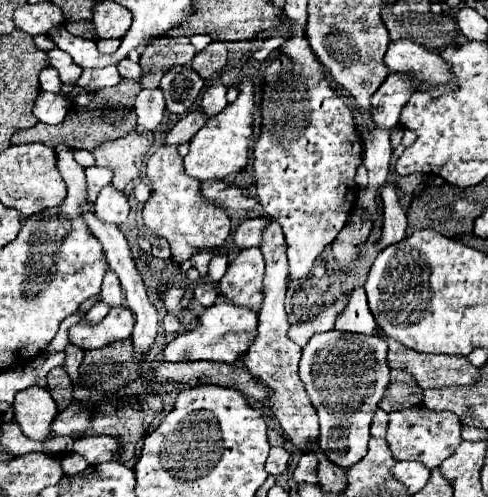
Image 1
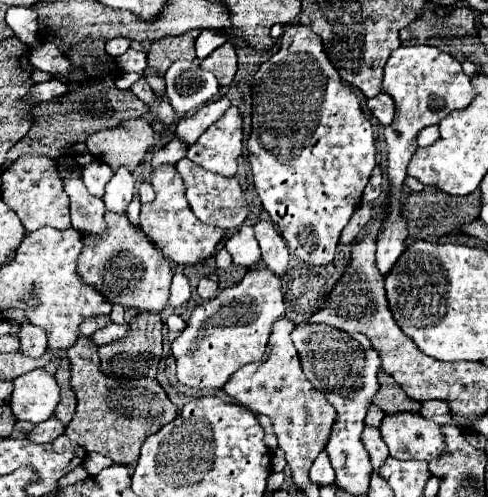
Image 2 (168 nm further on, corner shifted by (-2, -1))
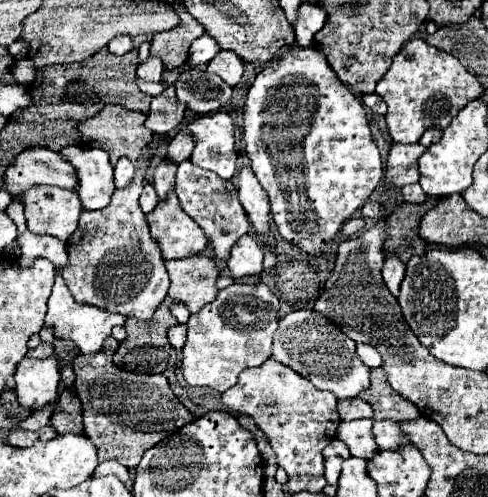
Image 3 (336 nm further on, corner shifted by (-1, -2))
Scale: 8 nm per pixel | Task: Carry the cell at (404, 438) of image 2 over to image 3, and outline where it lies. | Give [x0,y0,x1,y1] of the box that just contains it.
[372,420,406,450]

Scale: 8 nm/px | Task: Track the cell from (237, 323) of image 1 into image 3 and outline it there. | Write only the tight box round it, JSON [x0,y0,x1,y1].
[182,282,280,392]

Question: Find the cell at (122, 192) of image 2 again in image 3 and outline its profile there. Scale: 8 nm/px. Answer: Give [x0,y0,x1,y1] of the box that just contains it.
[114,158,134,188]

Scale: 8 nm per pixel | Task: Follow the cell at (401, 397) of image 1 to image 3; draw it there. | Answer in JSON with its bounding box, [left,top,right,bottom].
[360,368,420,422]

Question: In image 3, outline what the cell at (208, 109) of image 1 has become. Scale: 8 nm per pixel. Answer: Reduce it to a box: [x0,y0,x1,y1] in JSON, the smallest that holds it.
[168,130,194,164]

